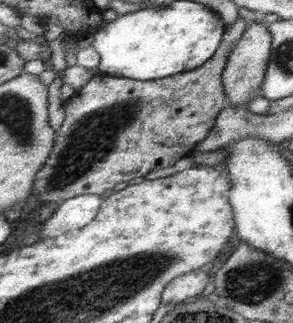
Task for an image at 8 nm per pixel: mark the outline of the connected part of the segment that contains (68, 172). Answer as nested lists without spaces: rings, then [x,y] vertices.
[[[241,16],[228,26],[220,50],[203,66],[185,74],[153,81],[115,77],[99,71],[85,87],[66,102],[66,120],[56,131],[56,145],[45,165],[36,175],[32,193],[43,201],[62,203],[85,194],[106,196],[117,183],[129,183],[135,177],[145,178],[152,171],[167,169],[180,159],[189,157],[198,143],[205,141],[215,129],[217,118],[229,104],[224,71],[251,21]]]

